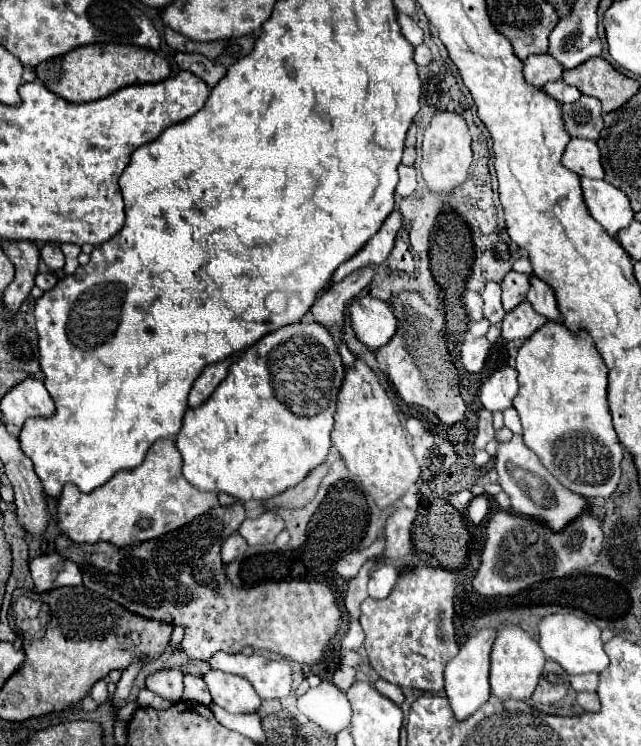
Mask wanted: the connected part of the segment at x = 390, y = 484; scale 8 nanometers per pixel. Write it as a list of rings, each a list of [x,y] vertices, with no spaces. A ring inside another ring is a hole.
[[[356,360],[356,366],[348,368],[344,386],[340,388],[332,444],[342,454],[346,468],[360,478],[378,508],[394,506],[420,476],[418,460],[412,454],[398,414],[374,372],[362,360]]]

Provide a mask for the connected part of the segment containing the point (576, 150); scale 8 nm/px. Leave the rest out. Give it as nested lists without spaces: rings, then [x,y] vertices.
[[[572,138],[566,146],[562,162],[568,170],[574,170],[582,178],[596,178],[596,180],[604,178],[600,150],[592,140]]]

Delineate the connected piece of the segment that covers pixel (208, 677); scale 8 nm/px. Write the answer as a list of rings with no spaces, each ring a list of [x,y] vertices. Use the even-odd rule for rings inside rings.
[[[208,670],[204,674],[204,682],[208,684],[212,702],[222,706],[224,710],[232,714],[258,712],[260,698],[246,678],[226,674],[220,670]]]

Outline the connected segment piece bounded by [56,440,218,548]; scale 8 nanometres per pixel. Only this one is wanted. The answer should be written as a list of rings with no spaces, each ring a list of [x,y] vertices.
[[[174,440],[154,442],[146,460],[138,470],[114,474],[94,492],[80,492],[74,484],[66,484],[56,504],[56,526],[76,544],[110,542],[114,546],[136,546],[140,542],[160,538],[218,504],[214,492],[200,492],[180,472],[180,452]]]

